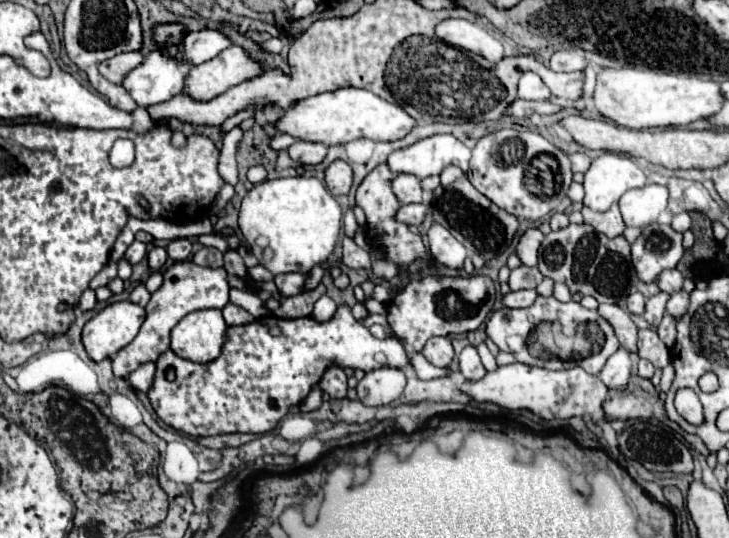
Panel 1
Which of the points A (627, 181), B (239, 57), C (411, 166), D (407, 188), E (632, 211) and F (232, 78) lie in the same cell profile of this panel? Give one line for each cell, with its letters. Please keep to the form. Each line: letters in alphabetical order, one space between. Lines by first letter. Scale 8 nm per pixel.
A
B F
C
D
E

